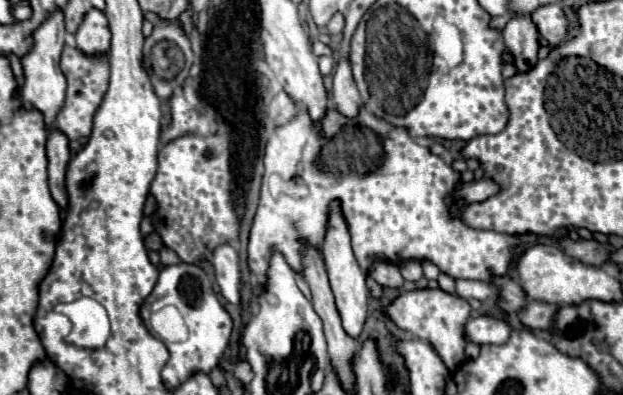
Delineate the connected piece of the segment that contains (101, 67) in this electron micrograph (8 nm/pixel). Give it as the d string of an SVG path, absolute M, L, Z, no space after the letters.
M65 46L61 54L61 70L67 78L67 94L65 94L65 106L61 108L61 114L57 114L55 124L59 130L67 134L69 140L89 138L93 128L91 118L107 92L107 54L87 56L73 46Z

